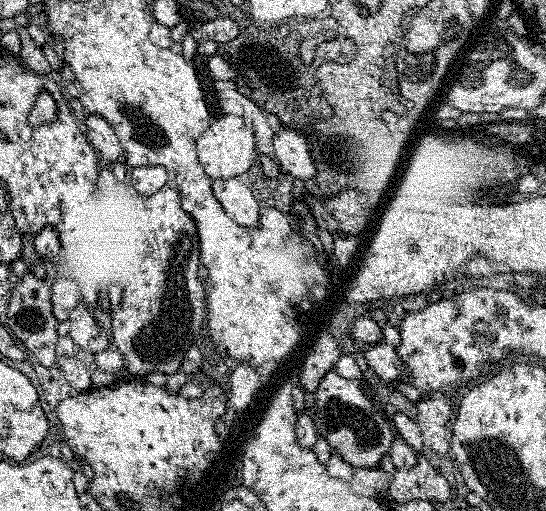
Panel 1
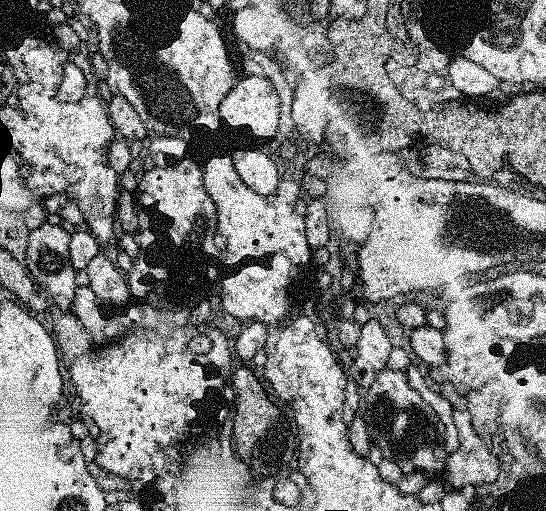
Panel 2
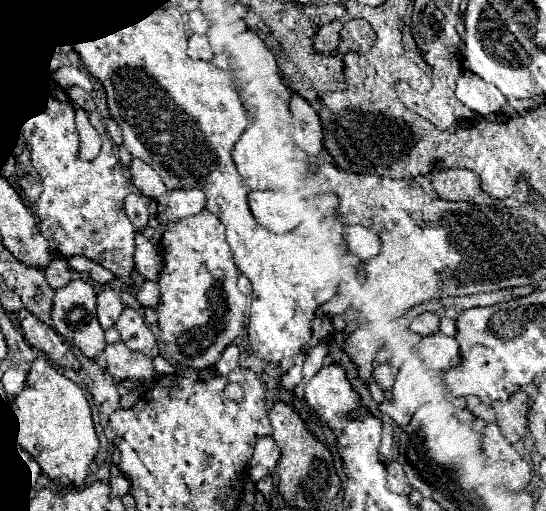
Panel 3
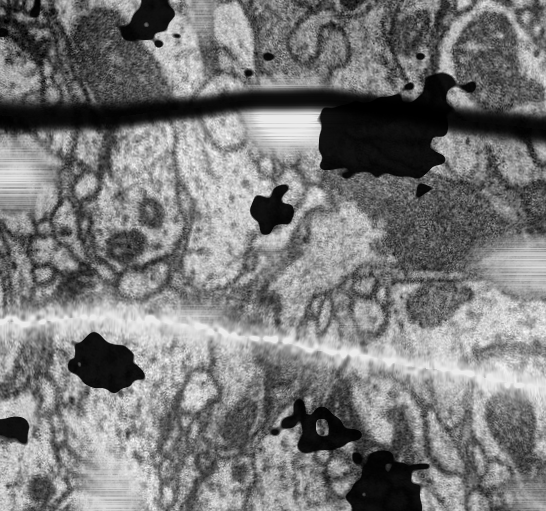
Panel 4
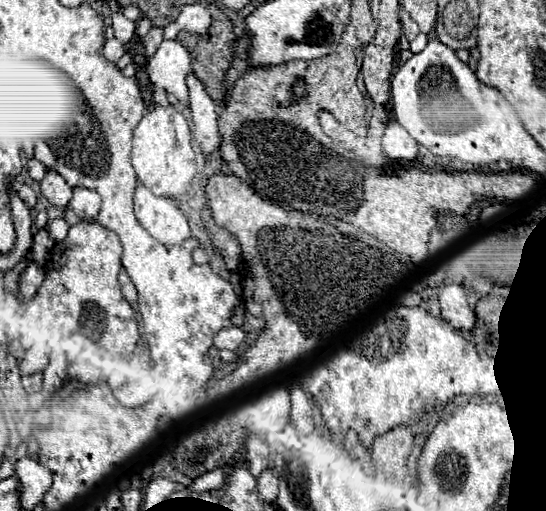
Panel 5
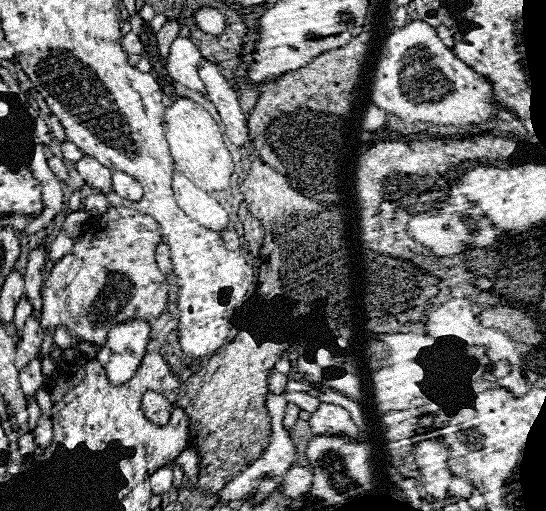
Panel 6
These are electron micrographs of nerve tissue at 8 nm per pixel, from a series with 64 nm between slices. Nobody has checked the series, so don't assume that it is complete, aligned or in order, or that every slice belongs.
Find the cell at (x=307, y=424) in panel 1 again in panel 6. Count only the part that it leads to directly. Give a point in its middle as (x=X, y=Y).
(x=297, y=482)

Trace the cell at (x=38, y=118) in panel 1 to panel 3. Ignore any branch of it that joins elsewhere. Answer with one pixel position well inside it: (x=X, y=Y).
(x=90, y=140)

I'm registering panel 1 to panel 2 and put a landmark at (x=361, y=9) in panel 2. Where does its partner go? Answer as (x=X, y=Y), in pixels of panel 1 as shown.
(x=351, y=57)

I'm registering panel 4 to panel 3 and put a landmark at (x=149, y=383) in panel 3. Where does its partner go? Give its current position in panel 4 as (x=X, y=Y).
(x=70, y=278)

